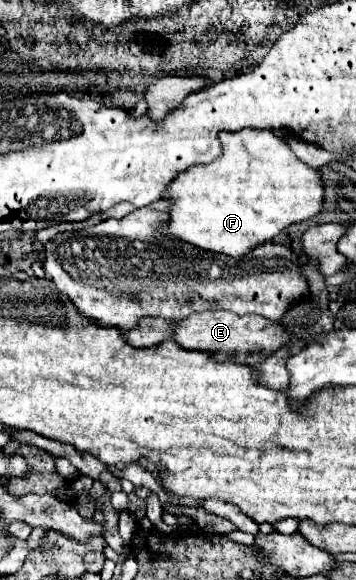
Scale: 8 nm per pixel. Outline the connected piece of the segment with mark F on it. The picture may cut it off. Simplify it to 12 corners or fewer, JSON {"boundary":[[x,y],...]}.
{"boundary":[[271,129],[181,173],[169,235],[243,257],[323,209]]}

